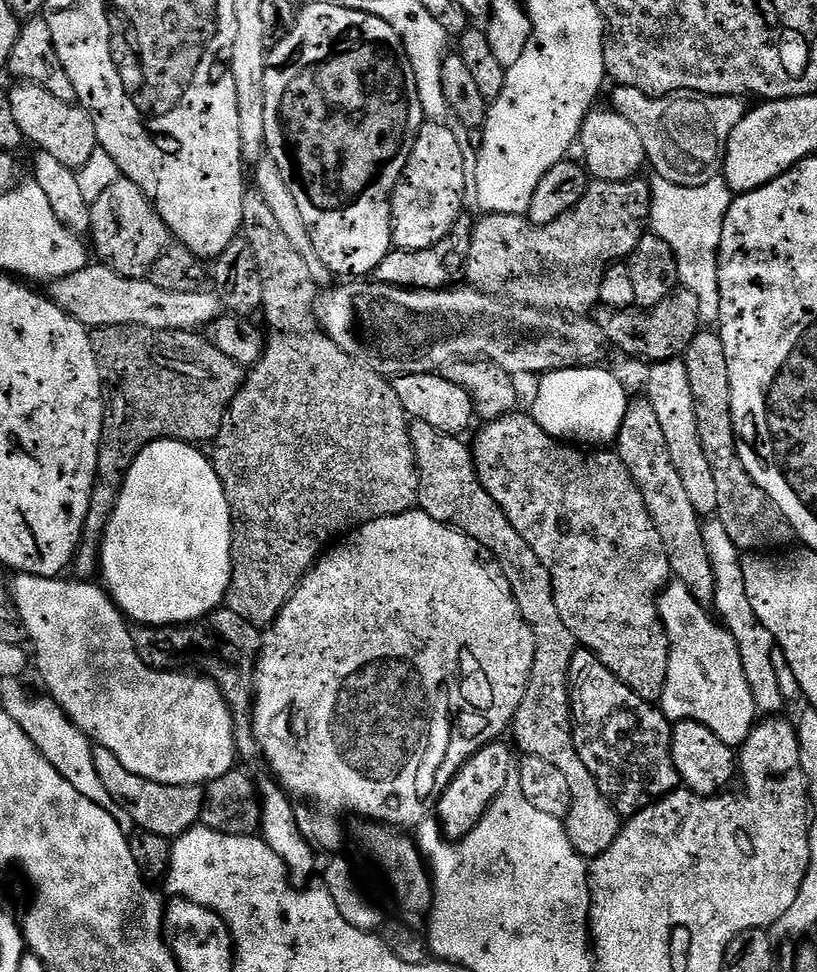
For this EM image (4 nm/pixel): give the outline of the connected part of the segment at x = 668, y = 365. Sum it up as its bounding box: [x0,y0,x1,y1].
[646,358,718,518]

